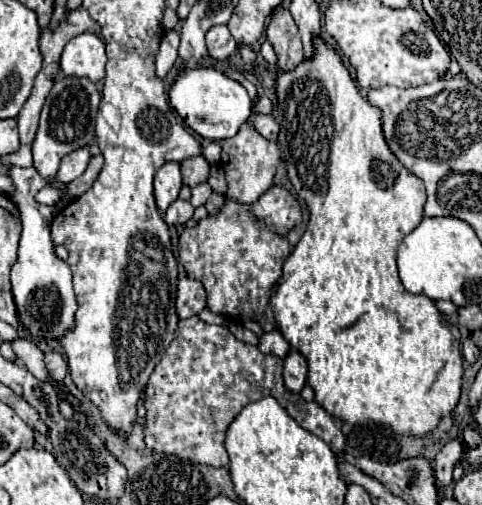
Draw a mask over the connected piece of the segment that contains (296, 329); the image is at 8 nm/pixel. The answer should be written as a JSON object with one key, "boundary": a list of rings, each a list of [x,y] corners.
{"boundary":[[[314,38],[314,48],[316,56],[310,60],[300,62],[294,70],[282,72],[278,76],[278,106],[274,110],[274,118],[280,124],[280,136],[278,144],[282,148],[284,160],[286,160],[286,170],[288,178],[294,184],[298,196],[308,204],[310,208],[310,222],[308,222],[308,232],[304,234],[298,242],[298,246],[292,250],[288,260],[284,262],[284,272],[280,278],[280,286],[276,288],[276,294],[272,296],[272,310],[278,322],[278,328],[282,336],[290,342],[294,350],[298,350],[306,362],[308,362],[308,384],[314,388],[316,402],[334,418],[340,418],[350,424],[380,424],[390,428],[396,434],[404,436],[426,436],[432,432],[442,416],[448,416],[460,398],[460,386],[462,386],[462,352],[460,352],[460,334],[458,330],[448,322],[442,320],[442,314],[434,306],[434,302],[424,296],[424,294],[410,294],[404,290],[398,268],[396,268],[396,254],[398,246],[404,240],[406,234],[410,234],[424,218],[422,206],[426,202],[426,190],[422,186],[420,178],[414,178],[400,162],[390,154],[390,148],[386,146],[386,140],[382,138],[382,120],[380,120],[380,110],[370,106],[364,96],[360,96],[358,86],[350,78],[348,68],[342,64],[342,58],[336,50],[328,48],[320,38]]]}

